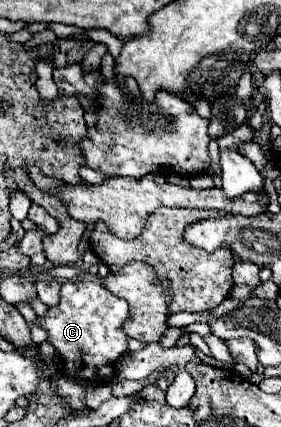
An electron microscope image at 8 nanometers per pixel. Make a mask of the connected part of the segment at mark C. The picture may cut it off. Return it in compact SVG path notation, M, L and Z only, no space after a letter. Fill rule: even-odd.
M68 280L62 284L60 302L56 306L50 306L46 316L38 316L36 324L46 330L48 342L56 348L58 354L58 368L60 372L76 382L90 382L90 384L106 384L116 378L116 360L128 352L128 334L124 332L124 324L130 320L130 306L126 300L114 296L110 290L106 290L98 280Z

